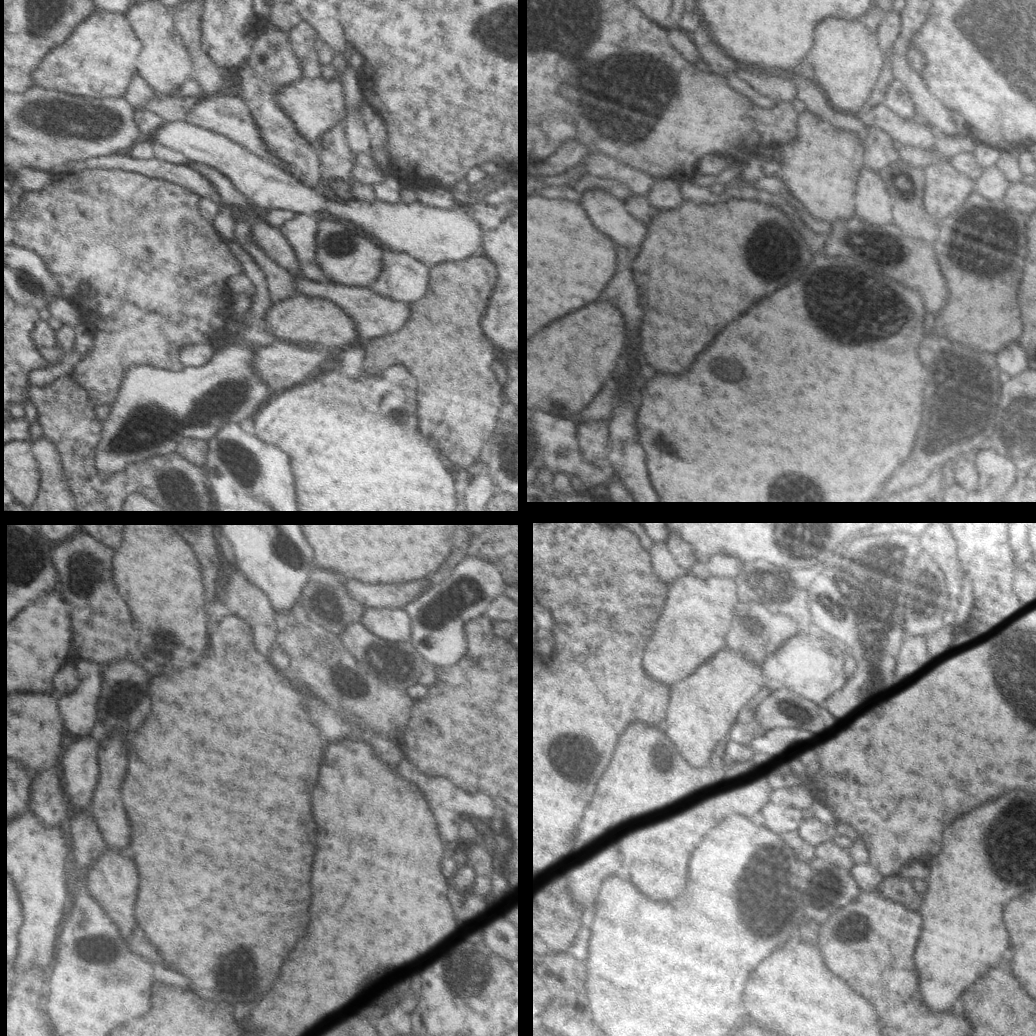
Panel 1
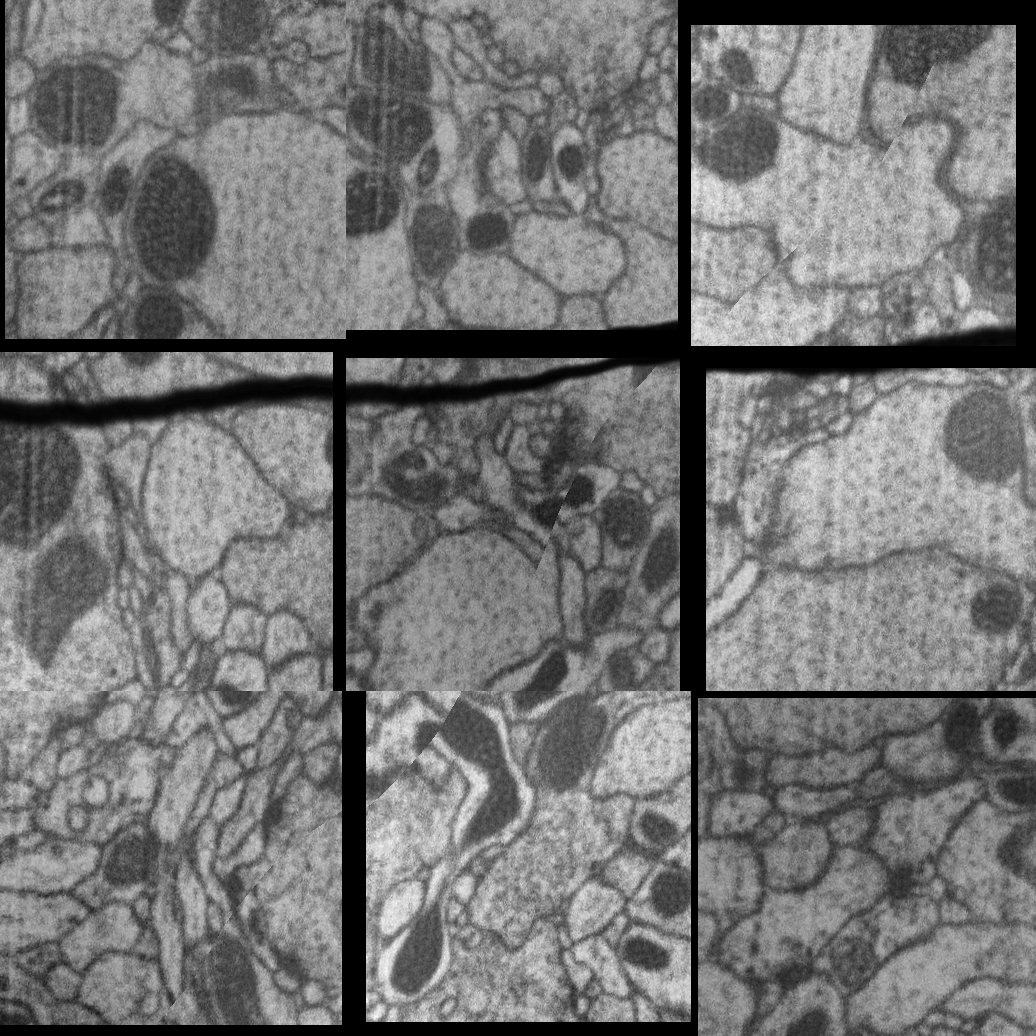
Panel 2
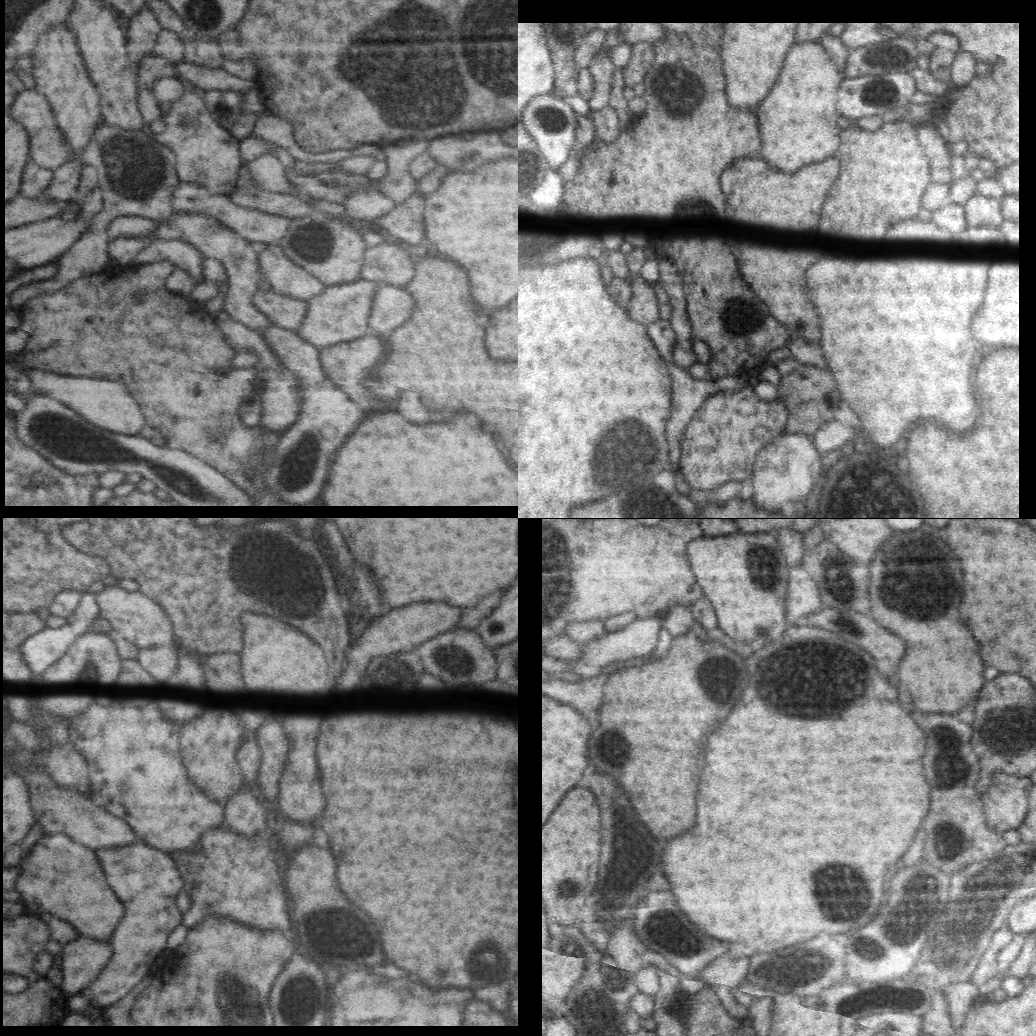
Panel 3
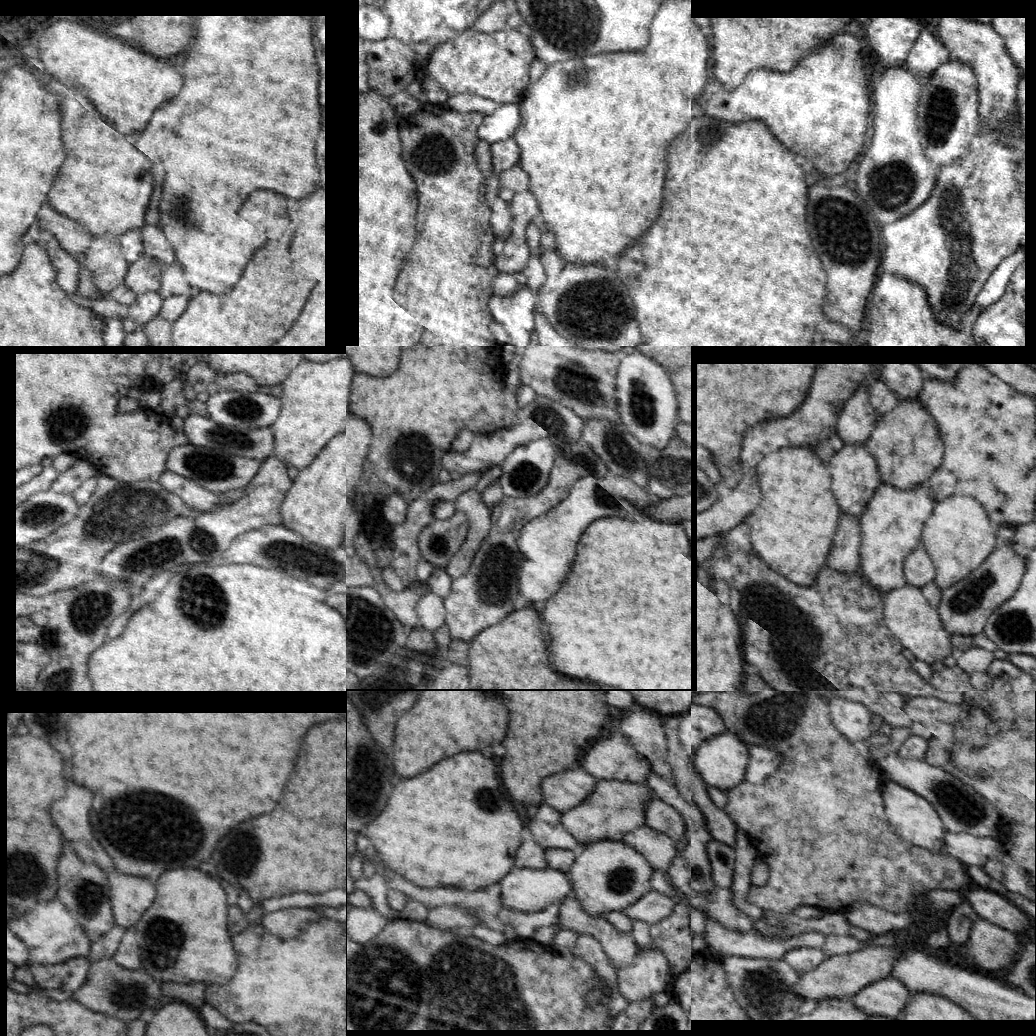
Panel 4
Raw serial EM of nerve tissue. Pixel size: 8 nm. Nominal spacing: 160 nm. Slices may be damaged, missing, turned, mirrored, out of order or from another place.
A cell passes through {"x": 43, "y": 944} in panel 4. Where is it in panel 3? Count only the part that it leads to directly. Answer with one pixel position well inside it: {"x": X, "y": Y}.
{"x": 860, "y": 537}

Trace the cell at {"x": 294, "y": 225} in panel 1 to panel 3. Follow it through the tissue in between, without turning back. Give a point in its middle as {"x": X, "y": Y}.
{"x": 278, "y": 274}

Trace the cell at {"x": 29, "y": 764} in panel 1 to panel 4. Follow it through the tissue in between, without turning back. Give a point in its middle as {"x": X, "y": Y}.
{"x": 906, "y": 441}

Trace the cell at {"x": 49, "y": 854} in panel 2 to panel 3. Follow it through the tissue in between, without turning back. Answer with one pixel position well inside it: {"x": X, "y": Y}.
{"x": 103, "y": 43}

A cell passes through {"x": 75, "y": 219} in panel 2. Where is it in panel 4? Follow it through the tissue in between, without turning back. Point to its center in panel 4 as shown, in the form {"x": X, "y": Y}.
{"x": 130, "y": 896}

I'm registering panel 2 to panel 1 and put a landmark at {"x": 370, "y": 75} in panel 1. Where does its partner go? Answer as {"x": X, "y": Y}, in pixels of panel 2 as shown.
{"x": 73, "y": 715}

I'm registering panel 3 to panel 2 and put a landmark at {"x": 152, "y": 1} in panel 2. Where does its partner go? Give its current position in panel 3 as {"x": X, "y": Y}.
{"x": 1018, "y": 636}

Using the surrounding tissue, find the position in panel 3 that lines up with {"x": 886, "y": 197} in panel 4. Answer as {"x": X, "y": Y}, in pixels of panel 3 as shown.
{"x": 300, "y": 976}

